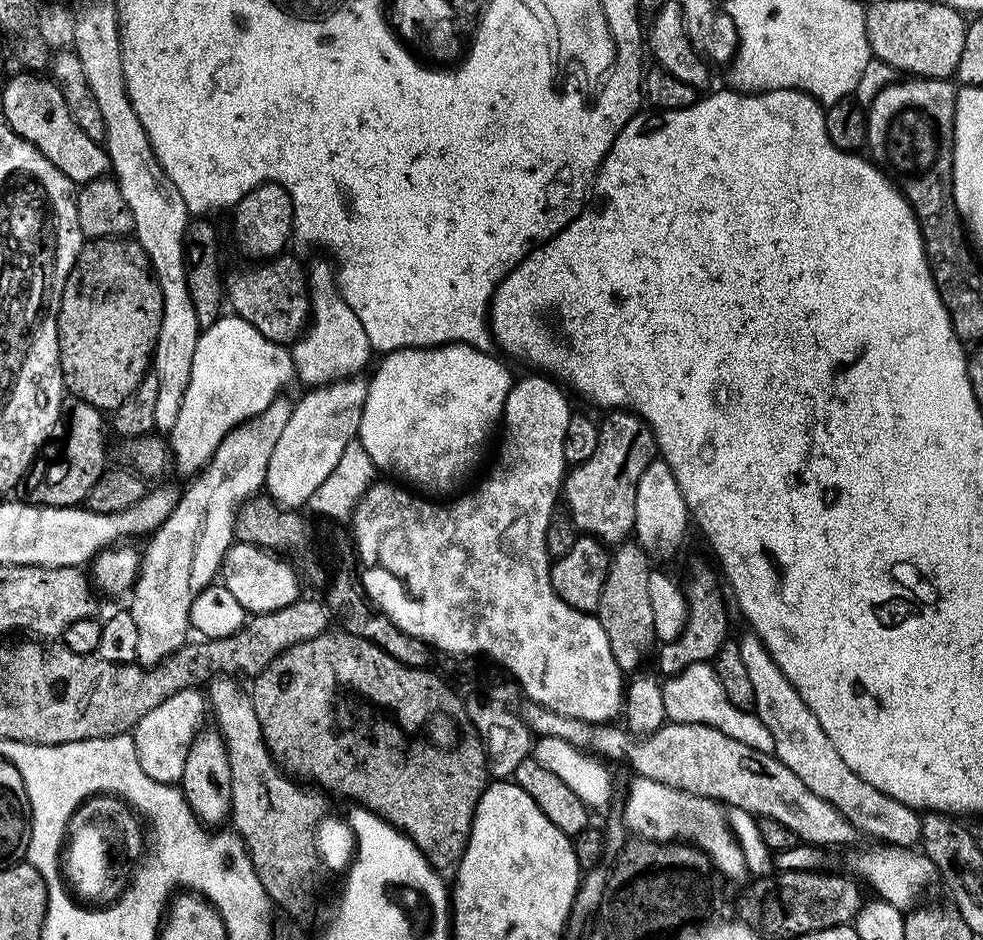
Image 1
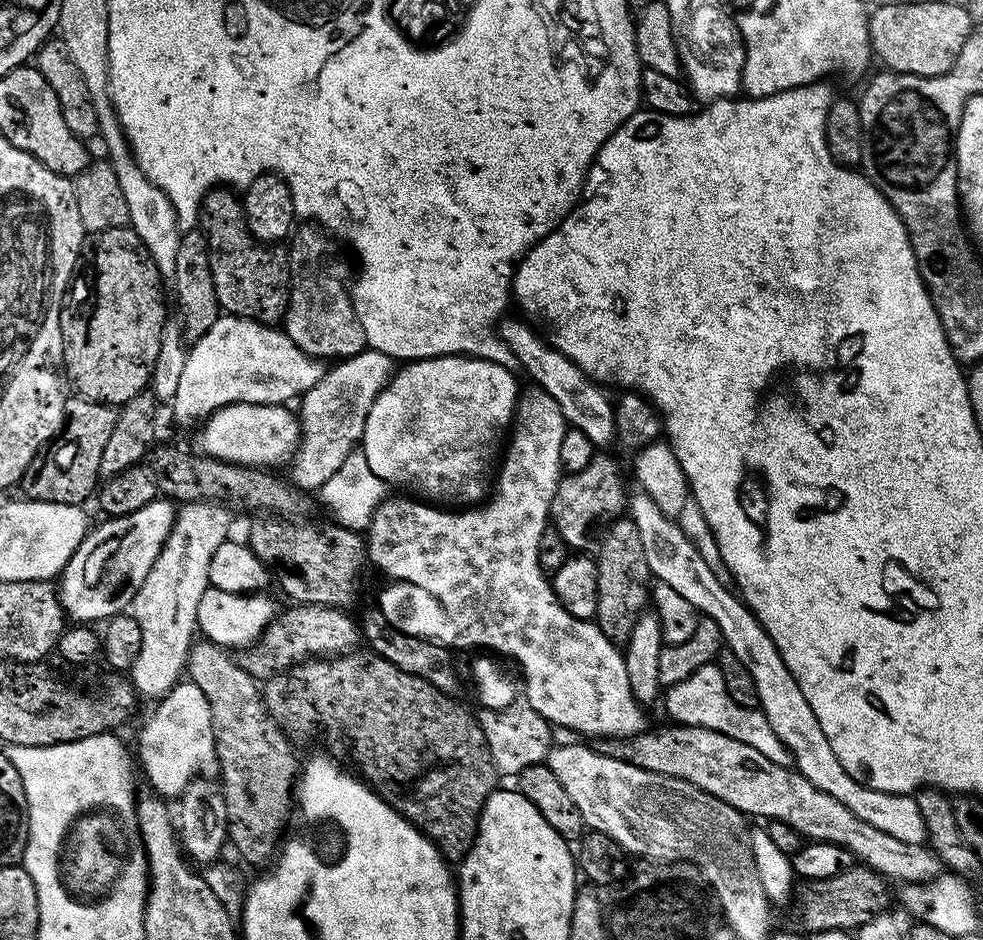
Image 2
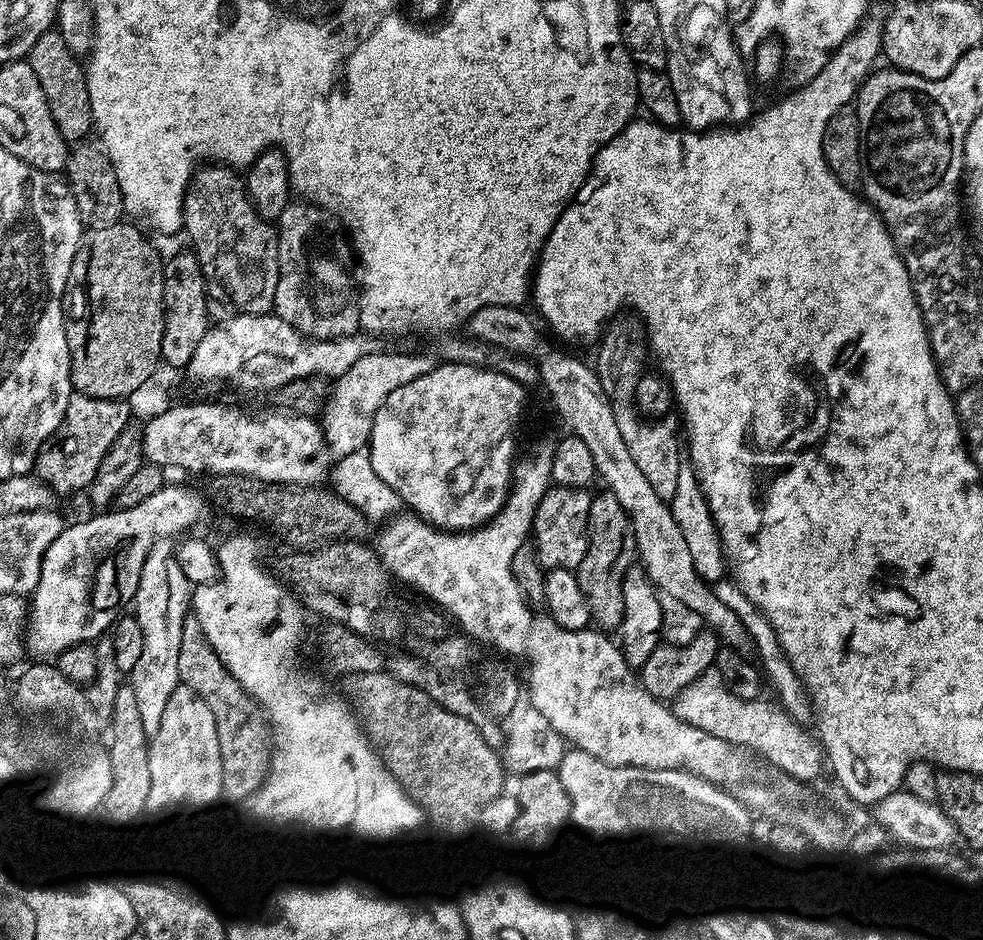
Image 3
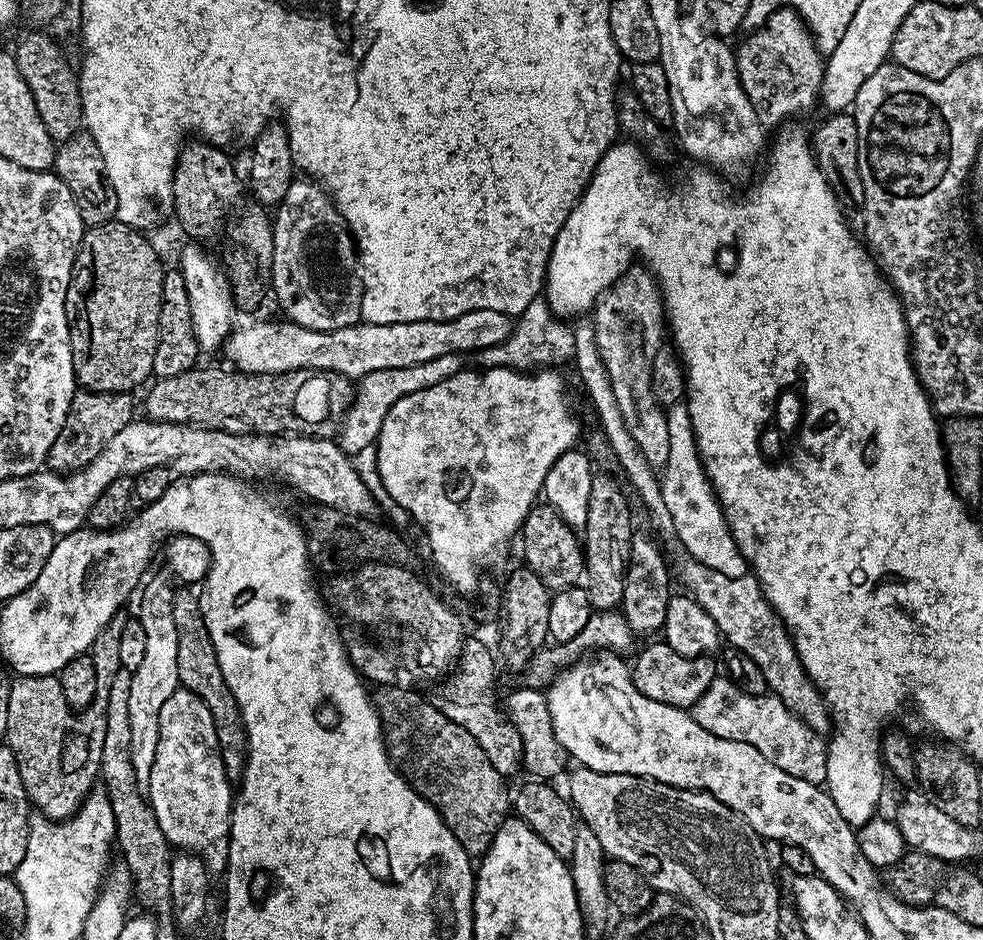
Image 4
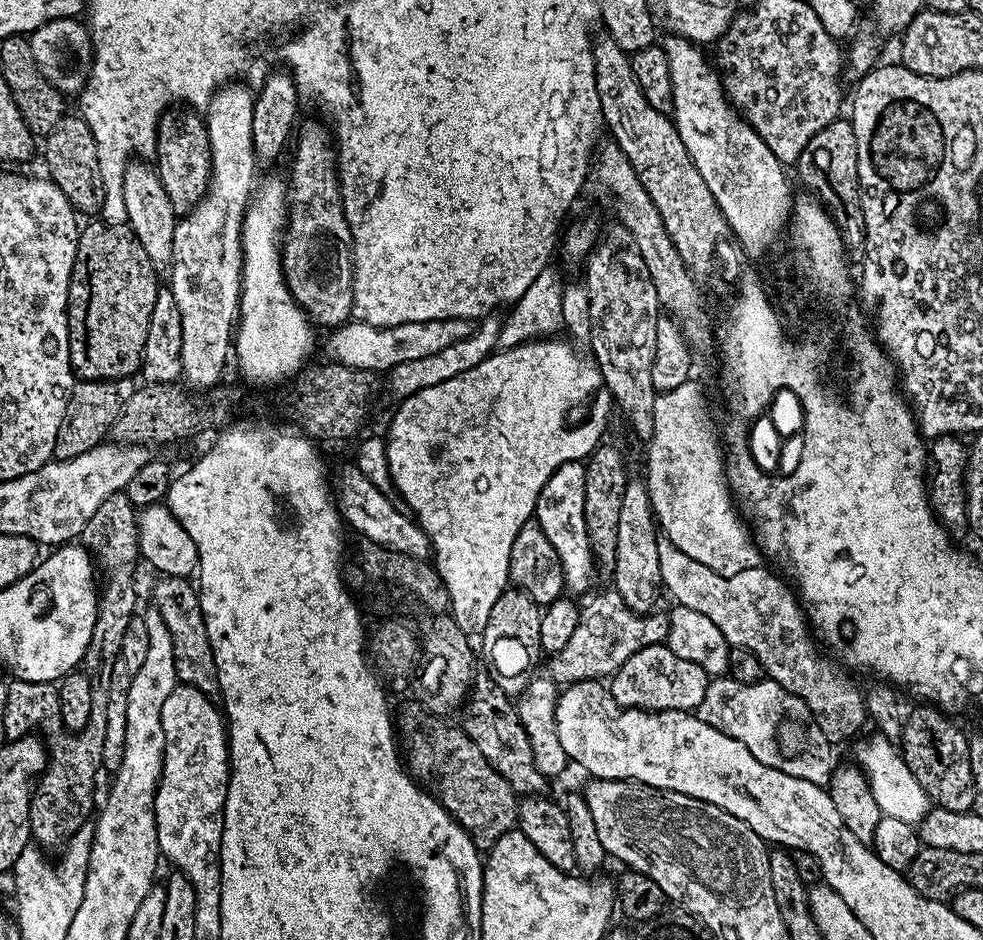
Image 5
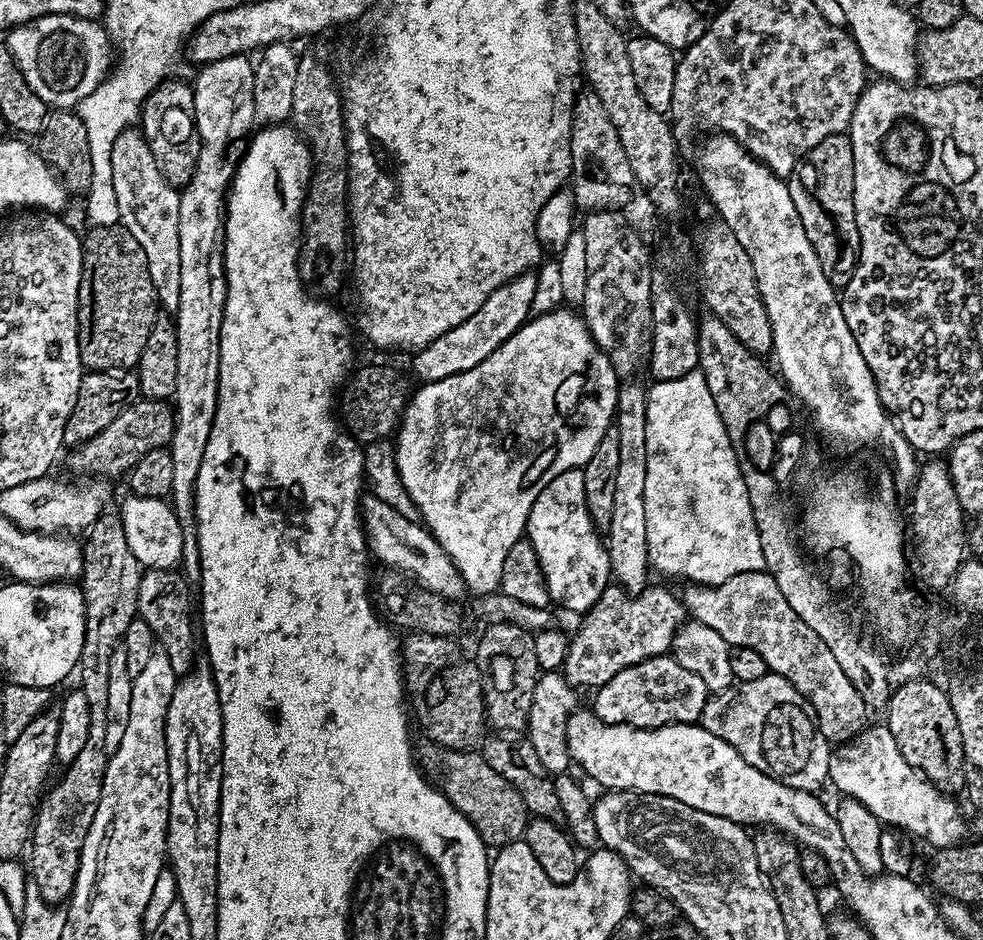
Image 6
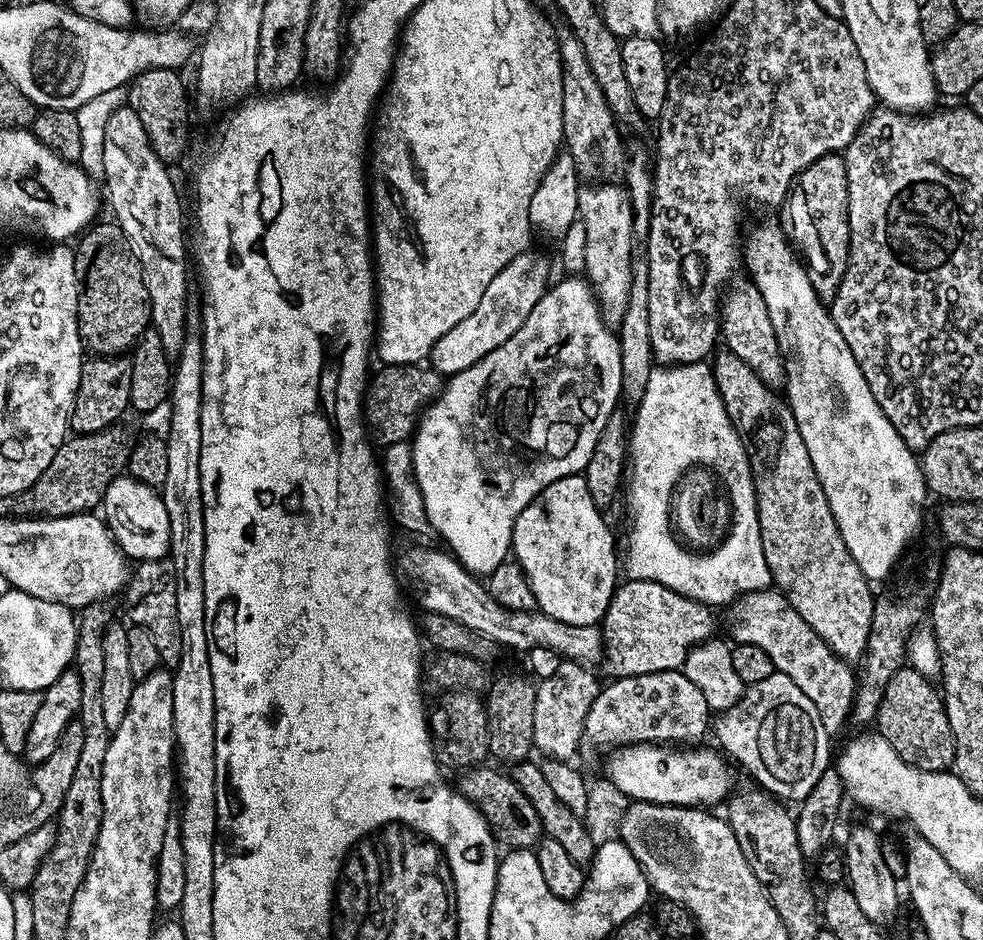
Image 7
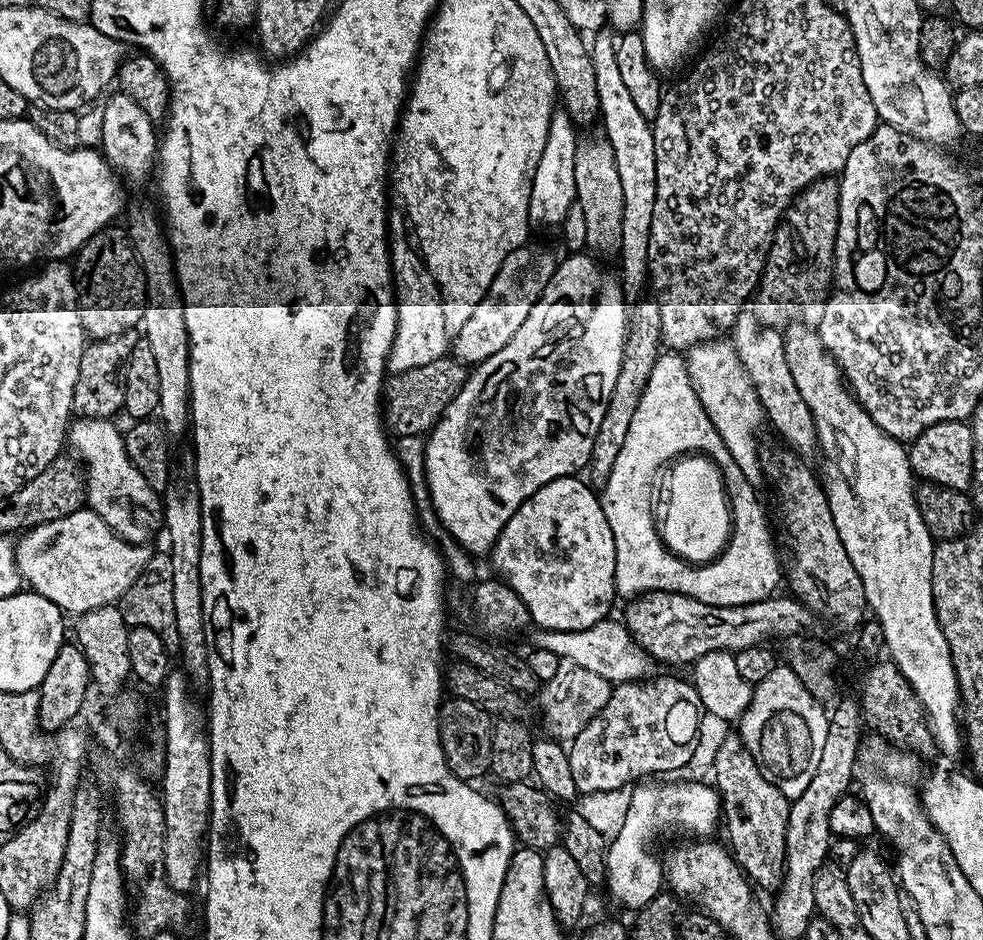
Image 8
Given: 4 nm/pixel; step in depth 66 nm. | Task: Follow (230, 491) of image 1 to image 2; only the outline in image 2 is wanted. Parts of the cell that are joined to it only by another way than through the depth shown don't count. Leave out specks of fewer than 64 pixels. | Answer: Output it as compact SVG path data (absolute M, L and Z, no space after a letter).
M188 502L177 511L176 519L171 521L168 537L154 562L150 566L150 574L146 574L146 582L138 590L138 594L130 605L130 615L136 619L142 629L142 650L138 650L138 658L130 670L132 687L141 697L149 696L152 702L159 701L181 679L188 662L188 651L192 649L194 637L198 632L198 602L202 602L202 594L208 589L208 571L212 559L220 543L229 539L227 507L216 502Z

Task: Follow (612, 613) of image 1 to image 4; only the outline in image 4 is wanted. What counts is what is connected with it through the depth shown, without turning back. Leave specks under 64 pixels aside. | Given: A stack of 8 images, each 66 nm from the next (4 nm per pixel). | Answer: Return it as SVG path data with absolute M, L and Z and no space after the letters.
M597 471L590 482L590 502L582 529L586 591L593 609L616 610L621 607L633 535L632 512L628 509L627 494L610 473Z

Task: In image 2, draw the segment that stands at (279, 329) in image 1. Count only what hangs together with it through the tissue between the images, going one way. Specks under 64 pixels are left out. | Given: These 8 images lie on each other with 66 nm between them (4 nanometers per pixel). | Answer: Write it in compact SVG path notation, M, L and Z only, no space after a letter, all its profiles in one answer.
M221 186L205 192L200 206L199 231L204 233L210 254L214 294L221 309L230 316L242 316L260 324L276 326L288 309L288 257L280 246L257 246L244 221L244 206L235 191Z

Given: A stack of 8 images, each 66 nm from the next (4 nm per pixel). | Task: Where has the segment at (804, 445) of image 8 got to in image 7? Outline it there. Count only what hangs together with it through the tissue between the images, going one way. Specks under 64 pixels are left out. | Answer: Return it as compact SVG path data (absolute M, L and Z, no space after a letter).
M737 279L731 285L732 292L730 288L723 293L720 302L719 313L722 317L720 330L722 344L724 342L723 347L729 352L738 354L738 358L742 358L742 362L746 362L746 366L750 366L750 370L754 370L754 374L758 374L758 378L762 378L762 382L769 388L779 389L779 384L781 387L786 380L784 357L780 355L774 322L770 322L770 310L766 310L766 302L751 279L739 280Z

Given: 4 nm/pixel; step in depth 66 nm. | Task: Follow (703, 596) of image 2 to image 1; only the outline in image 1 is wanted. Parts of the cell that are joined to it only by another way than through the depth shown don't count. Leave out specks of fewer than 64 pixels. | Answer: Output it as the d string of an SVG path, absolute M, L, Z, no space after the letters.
M755 634L739 637L738 643L742 654L742 663L750 674L750 683L754 686L754 709L756 716L770 730L770 738L774 738L774 755L790 768L791 773L798 774L803 785L834 806L865 836L873 836L874 841L883 842L894 847L912 848L920 844L921 813L915 808L906 806L890 794L882 794L882 790L874 790L870 782L862 782L850 766L834 750L834 742L826 738L826 730L818 718L802 702L798 690L790 686L786 674L774 662L766 650L766 646Z

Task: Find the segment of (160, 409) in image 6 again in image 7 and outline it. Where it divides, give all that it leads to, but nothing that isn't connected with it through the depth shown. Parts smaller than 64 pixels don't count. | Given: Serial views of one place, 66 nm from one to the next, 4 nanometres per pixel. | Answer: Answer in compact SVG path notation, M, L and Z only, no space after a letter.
M113 426L104 429L102 432L91 434L76 434L65 439L64 445L50 458L50 466L42 470L42 474L35 480L25 492L18 496L9 496L6 507L11 515L16 518L24 518L31 514L33 517L47 518L49 516L74 516L77 512L88 512L101 503L104 499L104 492L112 479L121 475L125 471L130 451L129 441L124 441L124 432L120 426Z

